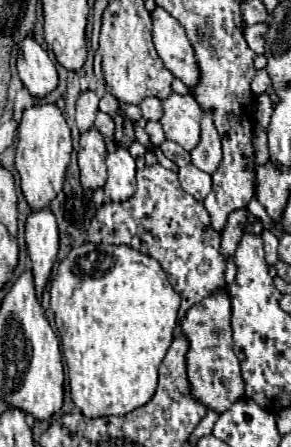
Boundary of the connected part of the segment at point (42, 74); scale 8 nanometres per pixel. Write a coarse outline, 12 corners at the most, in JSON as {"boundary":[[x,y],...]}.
{"boundary":[[27,35],[19,43],[17,69],[33,97],[57,87],[47,51]]}

